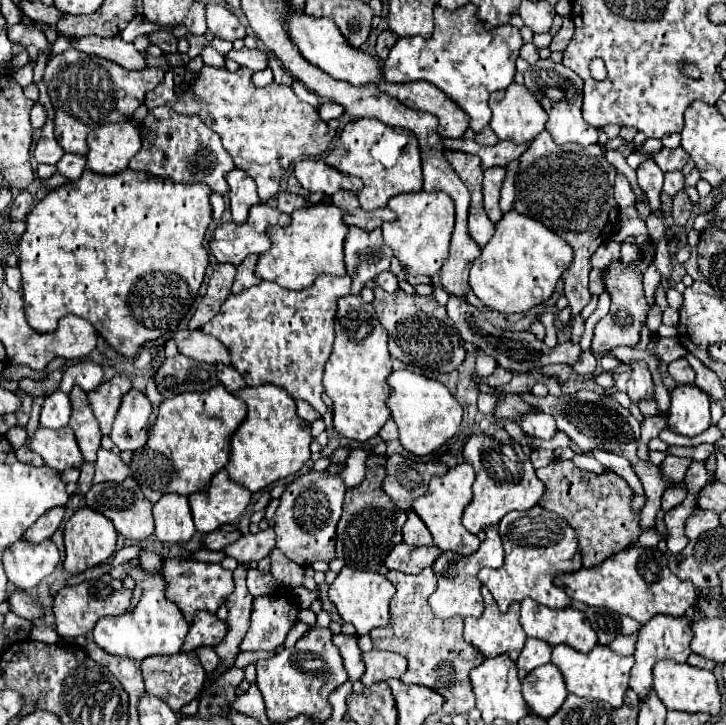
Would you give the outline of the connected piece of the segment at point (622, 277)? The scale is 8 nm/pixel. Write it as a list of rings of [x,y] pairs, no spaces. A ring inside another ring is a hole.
[[[650,242],[648,248],[640,254],[642,258],[638,262],[624,264],[620,260],[616,260],[606,268],[606,272],[602,276],[602,282],[604,282],[606,292],[610,294],[612,308],[594,328],[592,352],[608,354],[616,346],[632,346],[634,348],[638,344],[640,328],[642,328],[642,322],[646,320],[646,314],[648,314],[648,304],[646,304],[646,298],[644,298],[644,290],[642,290],[642,276],[644,276],[644,270],[650,266],[654,254],[656,254],[656,246]]]

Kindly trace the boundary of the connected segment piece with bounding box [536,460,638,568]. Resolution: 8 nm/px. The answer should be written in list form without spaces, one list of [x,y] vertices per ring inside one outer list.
[[[552,460],[546,468],[536,470],[538,478],[544,482],[546,492],[538,500],[538,506],[556,512],[566,518],[574,530],[578,530],[582,564],[594,568],[604,562],[618,550],[624,550],[634,538],[638,538],[638,516],[632,514],[632,490],[624,480],[600,484],[600,476],[618,476],[618,474],[590,474],[576,467],[572,460]]]

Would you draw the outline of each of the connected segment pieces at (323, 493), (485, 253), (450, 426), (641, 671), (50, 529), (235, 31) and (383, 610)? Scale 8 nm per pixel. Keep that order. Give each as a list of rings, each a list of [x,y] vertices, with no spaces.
[[[308,472],[288,484],[286,492],[280,498],[280,506],[276,508],[276,546],[296,564],[310,566],[318,560],[330,562],[336,558],[336,524],[342,514],[346,486],[338,474],[328,472]]]
[[[510,210],[496,224],[496,234],[482,248],[480,258],[470,270],[470,286],[474,294],[498,312],[528,312],[546,302],[562,272],[572,264],[572,246],[548,230],[544,224]]]
[[[396,370],[388,376],[388,386],[392,388],[392,394],[386,400],[386,406],[398,424],[398,440],[410,454],[428,456],[442,448],[458,432],[462,422],[462,406],[438,380],[430,380],[410,370]]]
[[[658,614],[640,628],[636,654],[634,654],[634,666],[630,674],[630,688],[638,694],[642,702],[652,692],[652,666],[658,660],[666,660],[666,658],[674,662],[686,662],[686,658],[690,656],[690,640],[692,640],[692,630],[690,630],[690,620],[686,616],[670,618],[670,616]]]
[[[58,506],[56,510],[50,510],[50,514],[44,514],[42,518],[38,518],[38,522],[34,522],[34,526],[30,526],[30,530],[26,530],[22,538],[30,544],[40,544],[52,538],[52,534],[60,526],[60,520],[64,518],[64,510],[66,510],[64,506]]]
[[[208,4],[206,6],[206,24],[222,40],[234,42],[234,40],[246,36],[244,24],[234,16],[232,10],[228,10],[222,4]]]
[[[350,566],[342,568],[342,572],[336,576],[334,584],[328,590],[330,600],[334,602],[338,614],[342,616],[344,622],[350,622],[356,628],[356,634],[368,634],[372,628],[386,626],[390,612],[388,612],[388,602],[394,596],[394,586],[386,576],[378,572],[362,572],[354,570]]]

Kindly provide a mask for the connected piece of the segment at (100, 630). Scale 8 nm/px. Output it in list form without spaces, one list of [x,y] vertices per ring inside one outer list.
[[[134,566],[130,570],[130,576],[136,578],[136,584],[142,586],[142,598],[134,612],[122,614],[122,616],[106,616],[94,626],[94,640],[96,644],[114,656],[126,656],[134,660],[144,660],[146,656],[154,654],[176,654],[182,648],[182,642],[188,634],[188,622],[182,618],[182,612],[164,598],[166,582],[162,582],[160,570],[154,574],[148,574],[142,570],[142,566]]]

